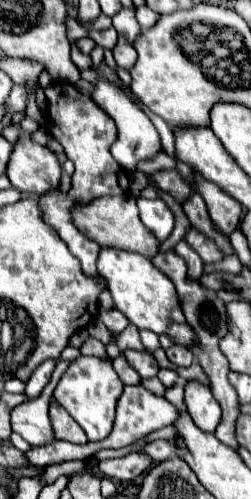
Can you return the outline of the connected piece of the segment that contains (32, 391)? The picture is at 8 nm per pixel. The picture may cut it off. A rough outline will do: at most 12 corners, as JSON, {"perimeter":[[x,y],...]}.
{"perimeter":[[46,360],[32,372],[26,394],[38,396],[50,382],[56,360]]}

